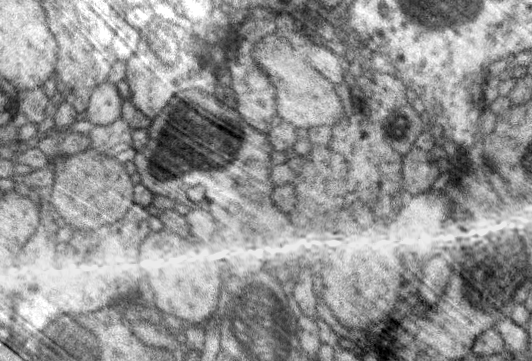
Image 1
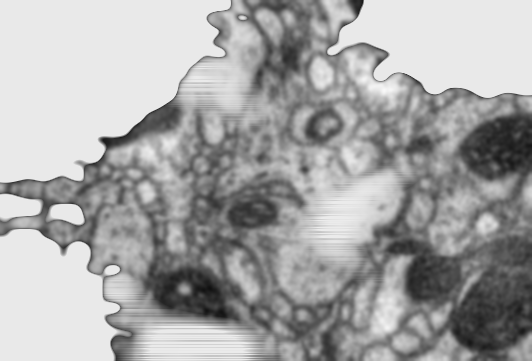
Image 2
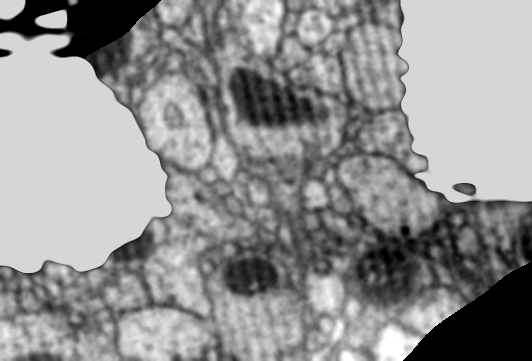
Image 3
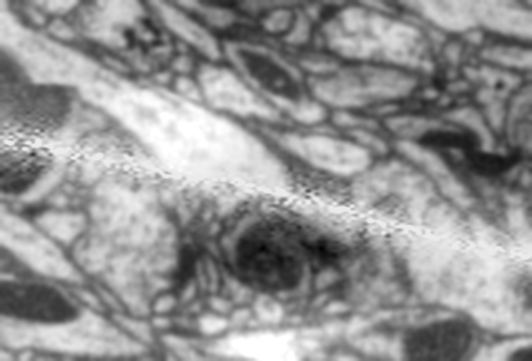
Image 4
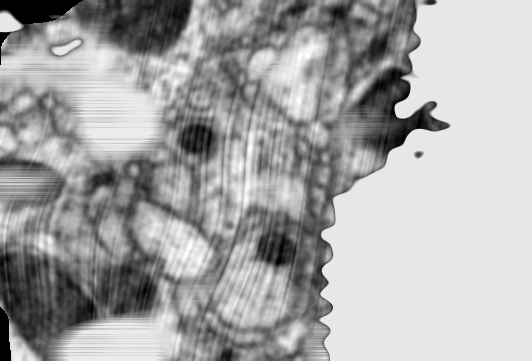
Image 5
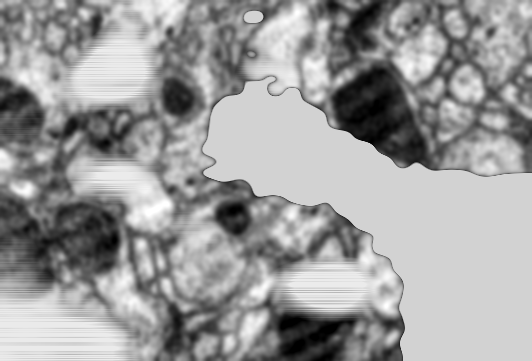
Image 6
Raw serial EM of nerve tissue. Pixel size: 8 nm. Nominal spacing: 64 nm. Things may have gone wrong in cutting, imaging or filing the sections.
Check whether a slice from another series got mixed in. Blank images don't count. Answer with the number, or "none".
4

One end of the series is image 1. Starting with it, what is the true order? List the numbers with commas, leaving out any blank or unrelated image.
1, 6, 5, 2, 3

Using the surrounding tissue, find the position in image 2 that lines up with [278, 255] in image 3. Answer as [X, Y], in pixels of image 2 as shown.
[213, 212]

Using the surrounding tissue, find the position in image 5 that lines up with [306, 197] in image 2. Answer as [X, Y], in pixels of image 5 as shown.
[229, 232]

